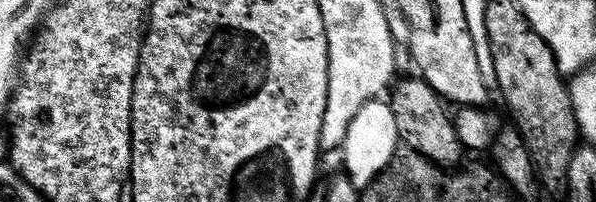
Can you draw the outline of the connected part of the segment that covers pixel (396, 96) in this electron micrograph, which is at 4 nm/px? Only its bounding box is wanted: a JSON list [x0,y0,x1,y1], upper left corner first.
[389,77,465,169]

